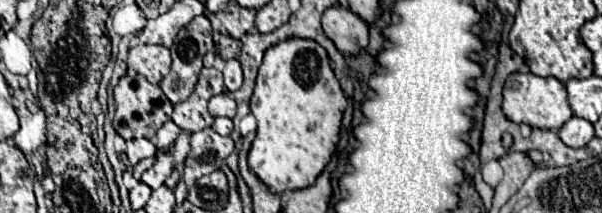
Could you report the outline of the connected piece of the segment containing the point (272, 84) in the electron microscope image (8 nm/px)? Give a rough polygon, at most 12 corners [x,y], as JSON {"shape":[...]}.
{"shape":[[326,51],[264,53],[248,165],[272,191],[314,185],[346,97]]}

